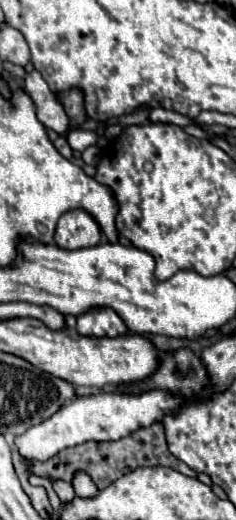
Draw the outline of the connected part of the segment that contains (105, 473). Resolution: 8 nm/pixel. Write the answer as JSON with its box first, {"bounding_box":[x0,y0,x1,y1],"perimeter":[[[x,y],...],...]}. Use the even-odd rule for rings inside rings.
{"bounding_box":[27,423,197,491],"perimeter":[[[153,423],[151,427],[145,427],[145,429],[129,435],[129,437],[123,437],[119,441],[107,441],[107,443],[89,441],[89,443],[81,443],[77,447],[63,449],[63,451],[59,451],[55,457],[51,457],[47,461],[27,461],[27,463],[29,463],[29,469],[31,469],[33,475],[47,477],[51,483],[57,481],[57,479],[71,483],[77,471],[85,471],[95,481],[95,485],[99,485],[99,491],[103,491],[115,479],[119,479],[125,473],[131,473],[133,469],[137,469],[141,465],[163,465],[163,467],[177,469],[179,473],[183,473],[187,477],[197,477],[197,473],[191,467],[187,467],[183,461],[175,459],[169,453],[161,423]]]}

